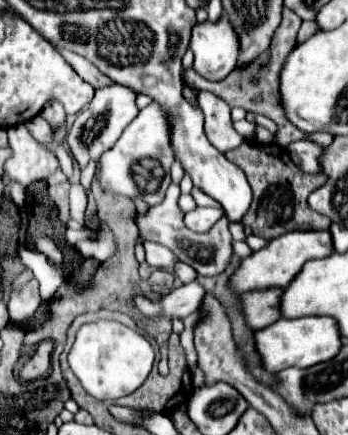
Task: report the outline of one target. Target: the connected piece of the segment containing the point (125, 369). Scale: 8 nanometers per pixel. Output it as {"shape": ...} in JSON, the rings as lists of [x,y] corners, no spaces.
{"shape":[[[98,320],[80,328],[68,354],[68,362],[88,394],[92,394],[96,400],[116,400],[118,396],[134,392],[146,380],[152,370],[154,348],[132,328],[120,322]]]}

